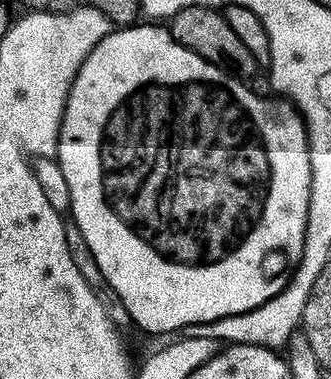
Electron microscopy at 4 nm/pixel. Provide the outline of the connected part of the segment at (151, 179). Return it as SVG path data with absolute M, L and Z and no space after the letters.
M126 25L121 29L111 30L109 35L105 35L100 42L94 46L92 53L88 53L88 57L82 62L82 68L78 70L78 75L74 78L74 82L70 84L70 94L66 96L66 108L62 114L62 127L58 131L56 146L56 158L60 169L64 173L64 181L68 181L68 193L70 194L70 210L69 214L75 225L79 227L80 233L84 235L84 240L88 243L96 264L100 267L100 271L104 277L108 279L108 283L112 285L112 289L116 291L123 299L124 309L131 315L131 321L135 328L147 331L150 337L157 337L165 331L179 331L184 325L192 325L193 323L214 323L218 319L226 319L230 315L239 315L245 311L256 309L260 305L264 305L264 301L268 301L272 297L276 297L276 293L280 293L286 287L288 276L297 267L302 250L304 249L304 229L308 221L308 201L310 200L310 143L306 139L306 124L303 123L301 115L289 102L282 101L278 107L278 115L253 91L250 87L245 87L238 79L233 79L223 68L216 63L209 63L204 57L200 57L196 53L192 53L184 45L177 43L170 35L169 30L160 28L158 25L150 25L154 27L138 27L139 25Z

